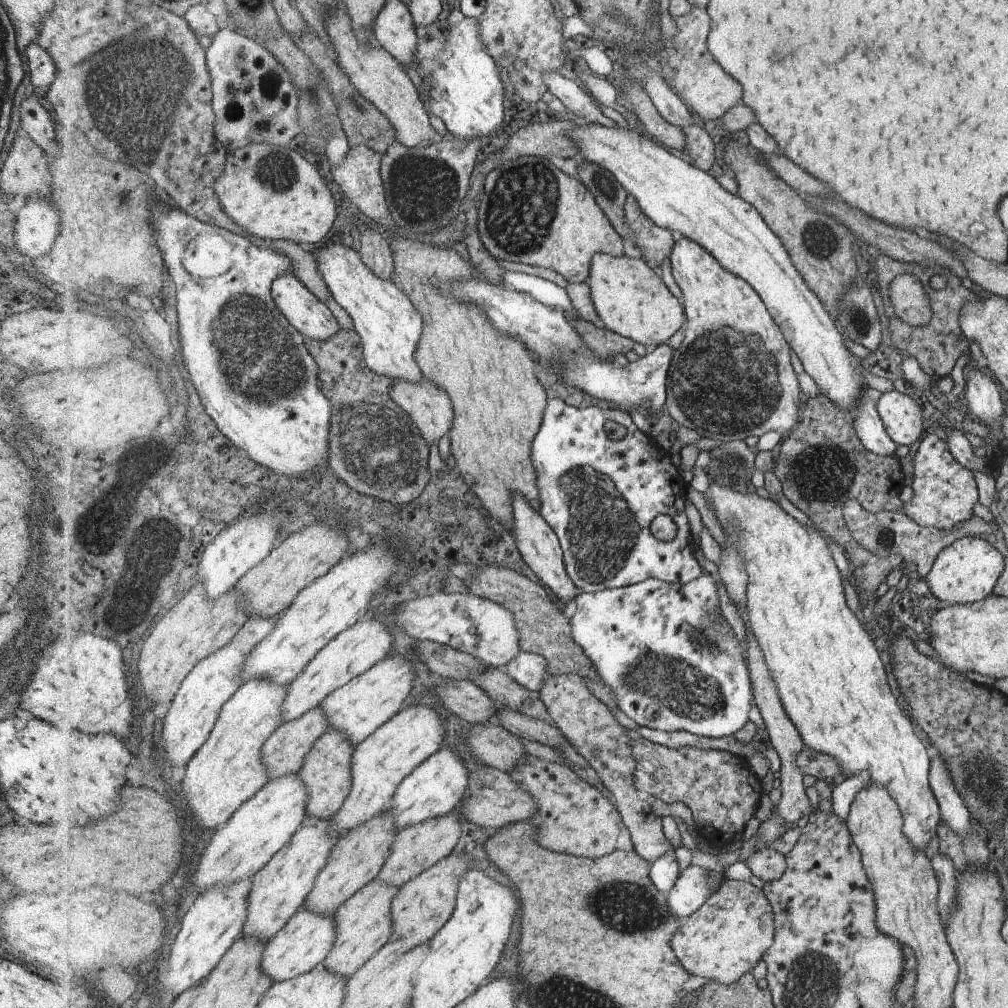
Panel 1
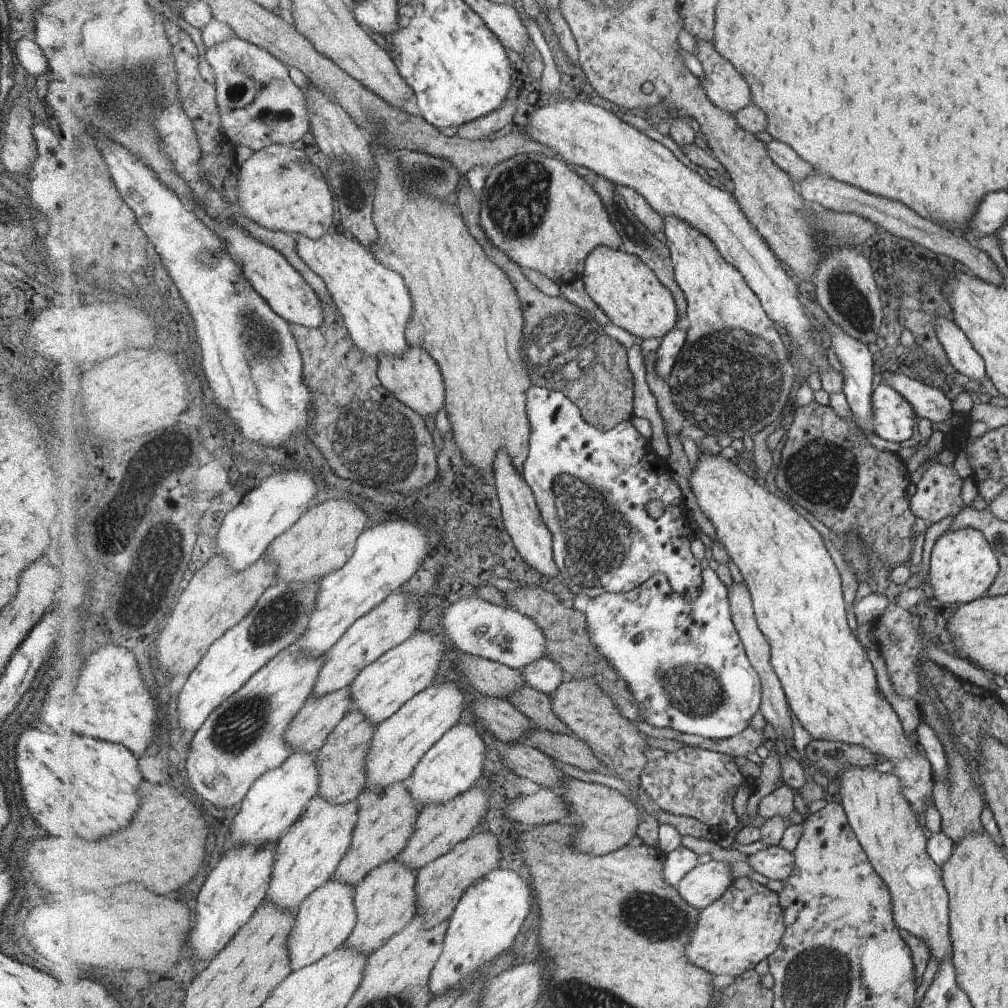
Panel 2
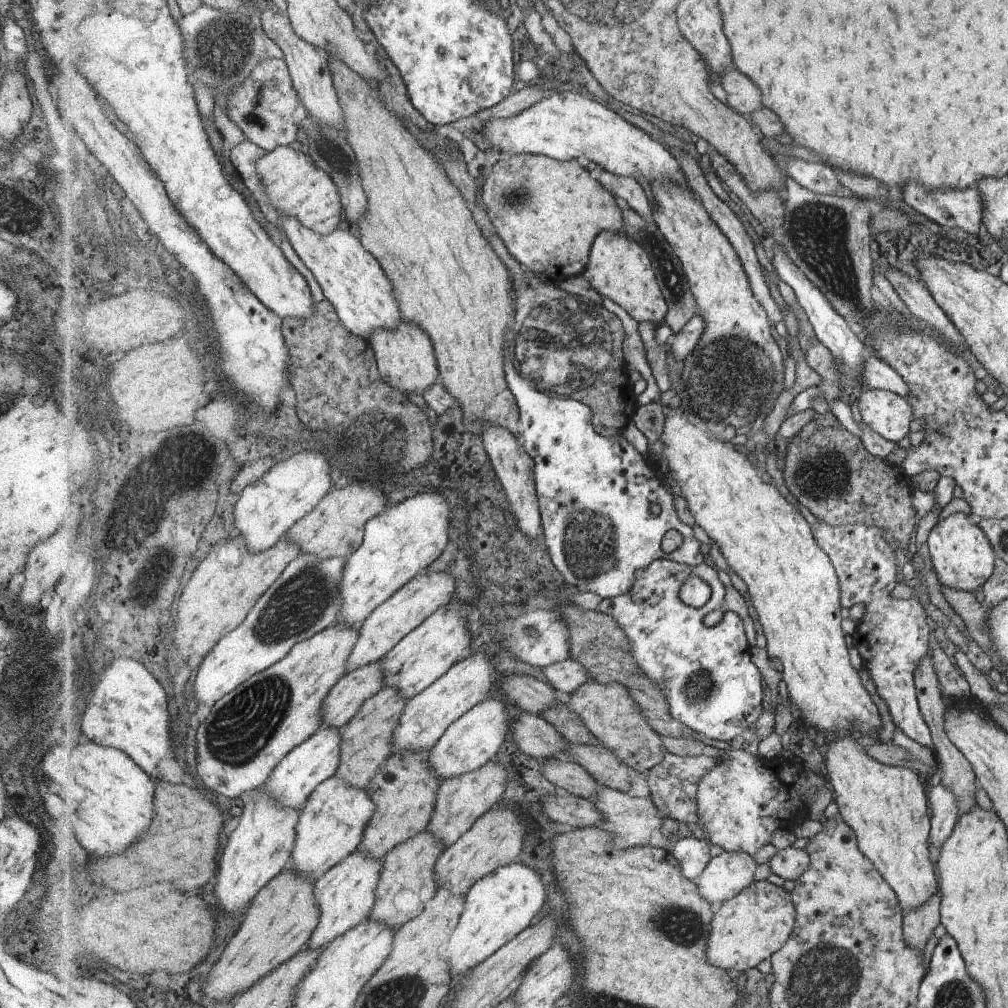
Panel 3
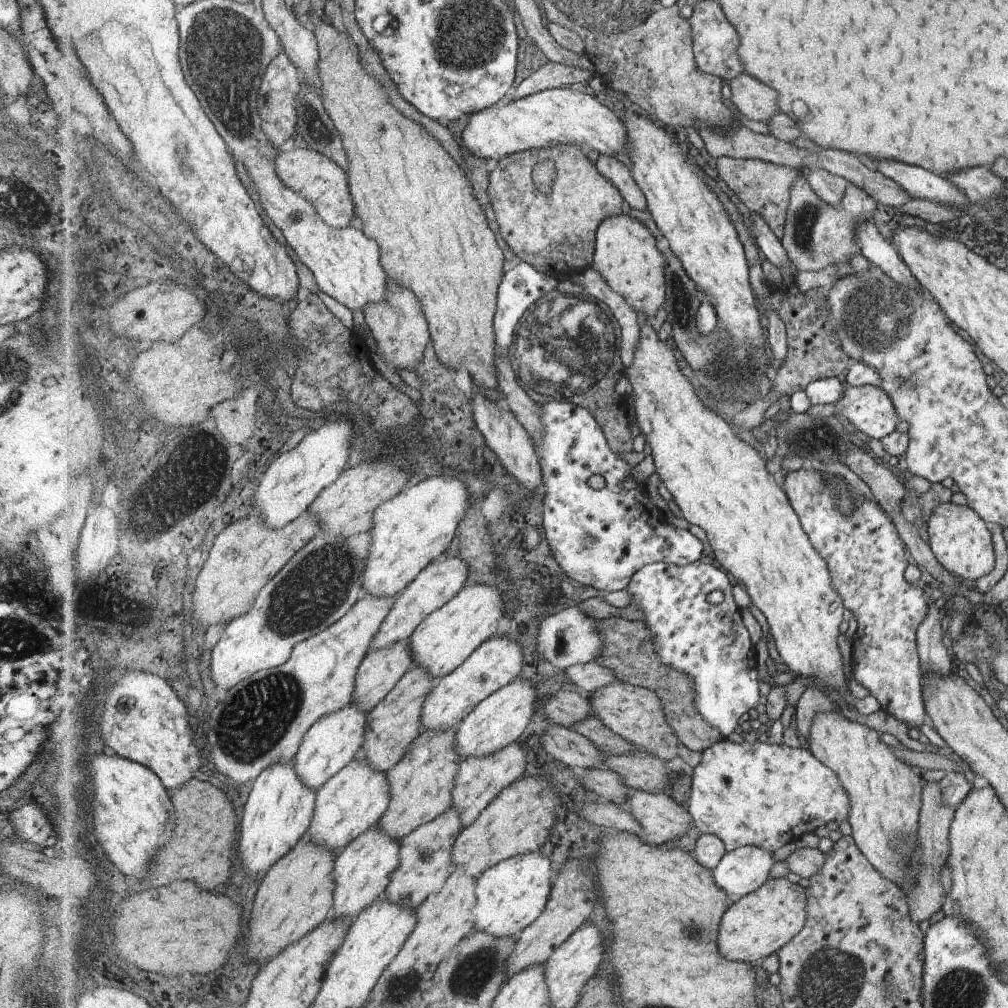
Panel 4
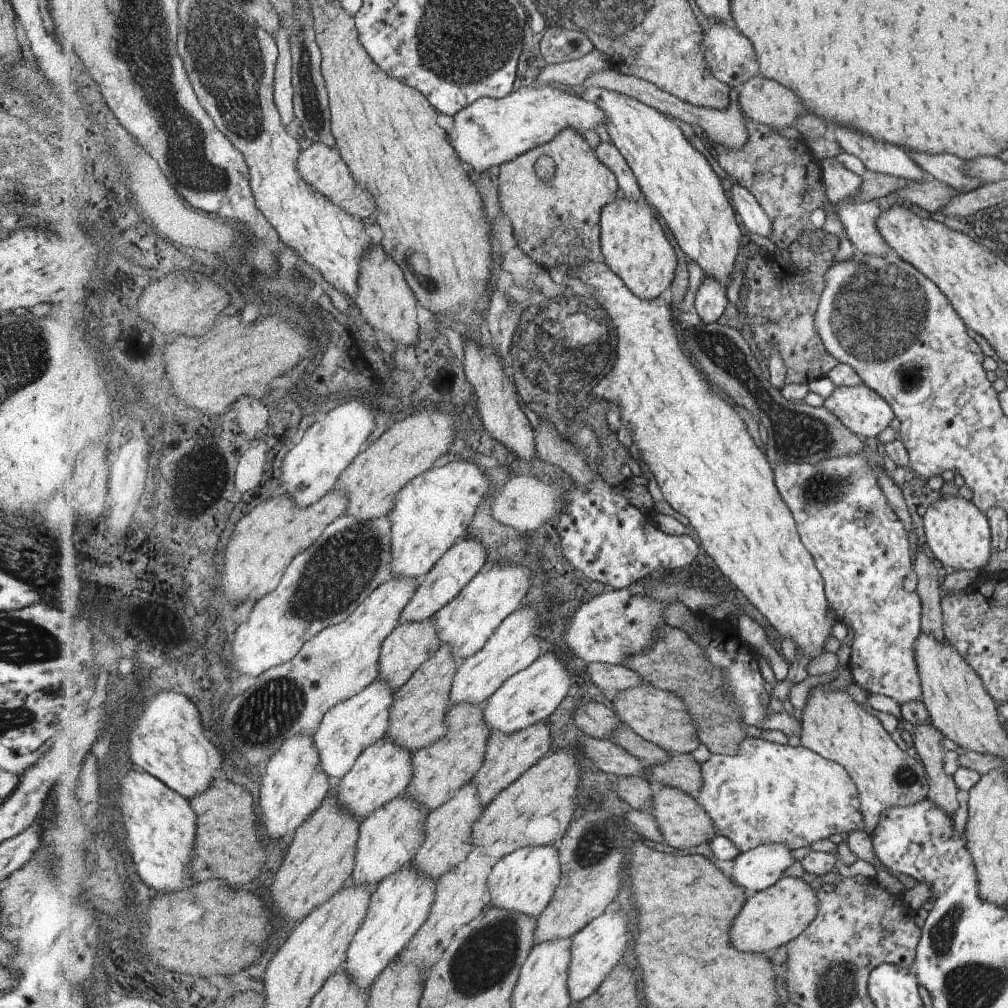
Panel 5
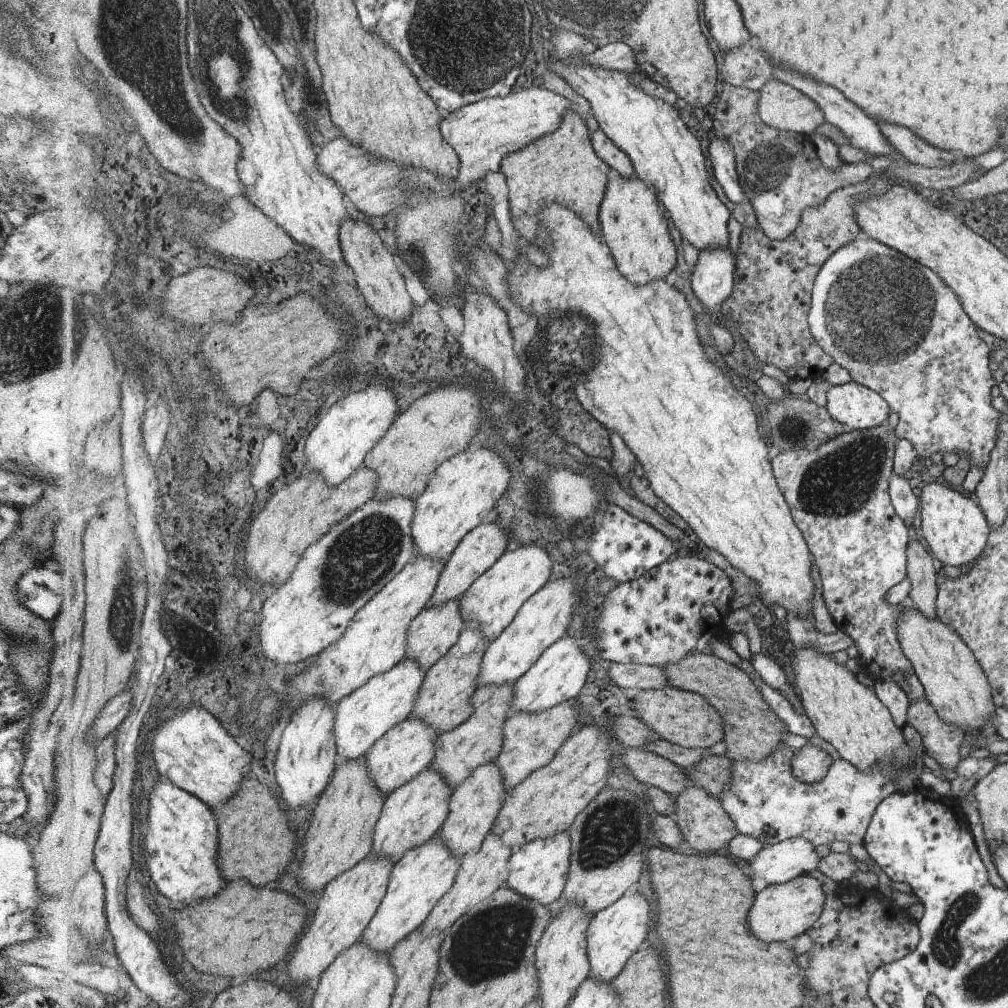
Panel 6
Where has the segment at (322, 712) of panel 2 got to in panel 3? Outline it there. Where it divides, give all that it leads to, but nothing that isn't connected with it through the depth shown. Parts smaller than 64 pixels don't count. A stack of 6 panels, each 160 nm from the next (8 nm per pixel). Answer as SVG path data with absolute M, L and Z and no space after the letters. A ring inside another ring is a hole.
M383 660L347 673L324 701L324 726L347 728L362 706L386 686Z

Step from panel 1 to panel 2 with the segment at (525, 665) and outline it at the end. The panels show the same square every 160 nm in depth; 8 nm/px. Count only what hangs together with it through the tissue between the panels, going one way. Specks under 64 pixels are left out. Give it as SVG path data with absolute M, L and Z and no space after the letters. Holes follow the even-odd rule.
M549 656L526 666L523 672L528 686L550 695L559 689L568 678L563 665Z

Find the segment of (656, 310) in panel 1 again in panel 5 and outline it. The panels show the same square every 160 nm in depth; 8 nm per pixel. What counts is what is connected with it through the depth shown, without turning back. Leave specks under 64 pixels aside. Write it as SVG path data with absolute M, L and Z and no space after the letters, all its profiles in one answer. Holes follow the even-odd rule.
M619 195L615 202L606 204L602 210L600 227L602 228L602 259L626 282L626 285L637 296L645 300L659 298L673 282L675 270L677 270L677 254L673 250L673 244L669 242L659 218L655 216L657 210L647 203L643 204L631 200L624 195Z

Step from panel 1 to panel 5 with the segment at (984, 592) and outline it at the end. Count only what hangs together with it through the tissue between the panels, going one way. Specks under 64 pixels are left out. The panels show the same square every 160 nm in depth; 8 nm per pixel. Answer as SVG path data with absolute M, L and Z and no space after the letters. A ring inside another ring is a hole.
M958 495L940 496L930 502L922 514L922 534L927 548L941 565L954 570L979 570L989 558L989 529L985 516L973 506L972 502Z

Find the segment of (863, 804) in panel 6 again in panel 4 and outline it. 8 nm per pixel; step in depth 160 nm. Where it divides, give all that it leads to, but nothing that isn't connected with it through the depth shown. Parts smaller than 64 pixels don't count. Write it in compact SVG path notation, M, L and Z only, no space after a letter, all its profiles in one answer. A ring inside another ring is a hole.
M728 739L715 743L713 747L708 748L703 752L702 761L693 768L692 790L690 794L690 808L691 814L694 816L694 826L703 835L718 836L725 844L726 849L731 852L745 847L763 847L771 849L773 852L787 846L789 842L795 842L801 836L815 832L817 828L826 826L828 828L834 827L843 820L850 820L851 811L845 807L845 795L841 789L839 777L833 772L833 769L823 766L823 761L819 760L811 750L807 748L791 748L787 744L781 743L780 745L768 744L760 742L759 740L751 742L741 741L740 743L731 742Z

